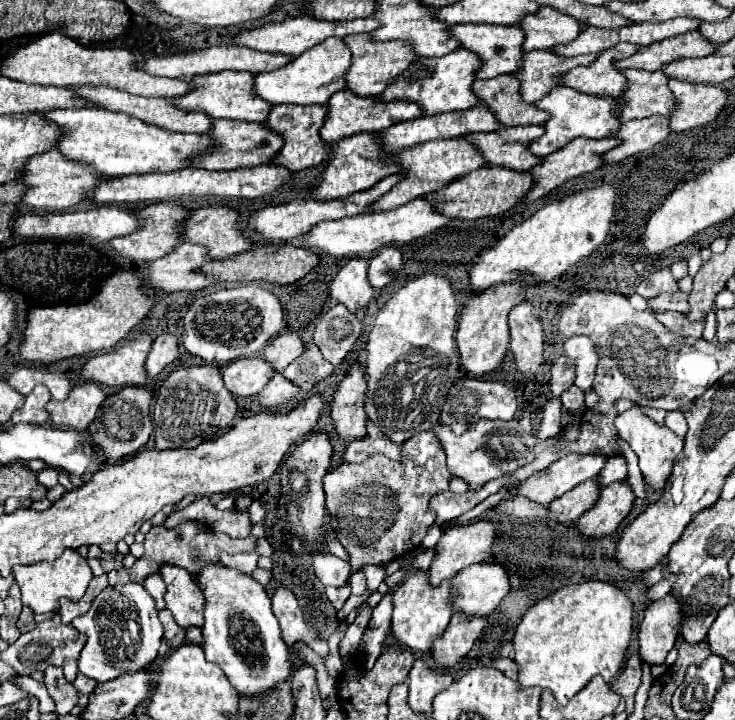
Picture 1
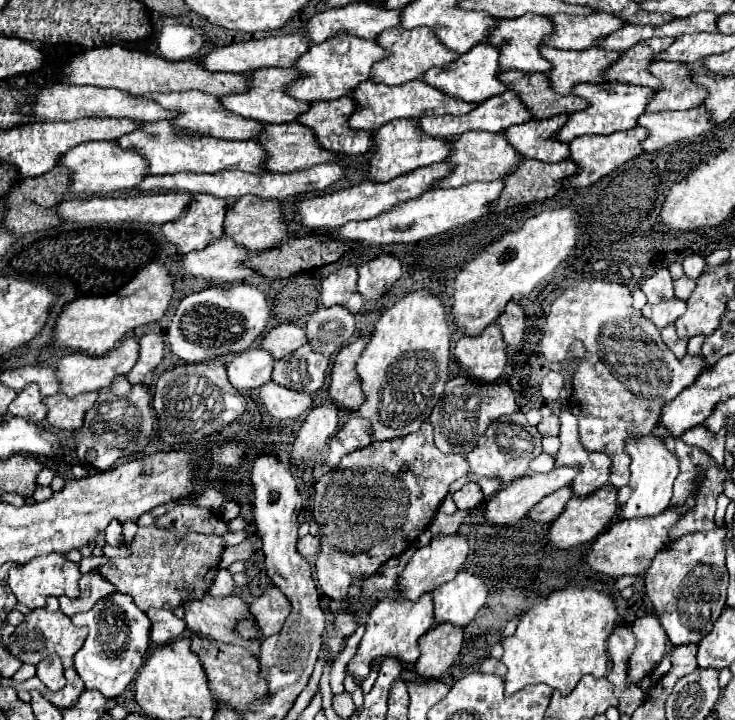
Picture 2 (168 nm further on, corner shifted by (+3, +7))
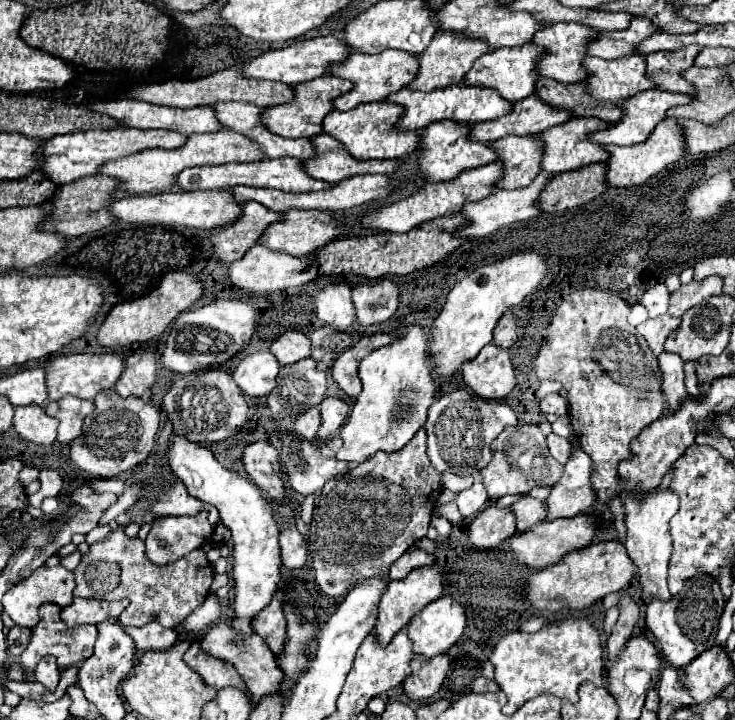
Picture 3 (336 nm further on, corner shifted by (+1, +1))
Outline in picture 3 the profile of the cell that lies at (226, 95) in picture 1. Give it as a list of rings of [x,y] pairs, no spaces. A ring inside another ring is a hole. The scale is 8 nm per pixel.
[[[324,76],[324,78],[316,78],[312,82],[302,82],[296,86],[294,100],[290,104],[266,108],[262,112],[262,122],[268,126],[268,130],[272,130],[274,134],[284,136],[284,138],[314,138],[318,134],[324,134],[322,120],[328,112],[334,110],[332,100],[350,92],[352,88],[354,88],[354,84],[350,80],[342,80],[336,76]]]

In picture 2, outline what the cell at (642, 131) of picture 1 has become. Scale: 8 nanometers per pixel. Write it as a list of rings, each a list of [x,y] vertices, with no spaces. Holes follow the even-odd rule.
[[[692,108],[684,112],[642,114],[638,118],[638,126],[648,128],[648,136],[642,144],[644,152],[654,152],[670,142],[700,136],[712,126],[712,122],[708,120],[704,108]]]

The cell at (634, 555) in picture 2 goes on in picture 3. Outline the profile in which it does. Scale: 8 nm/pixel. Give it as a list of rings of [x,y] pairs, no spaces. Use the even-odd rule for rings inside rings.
[[[620,542],[590,544],[582,550],[566,554],[558,564],[530,574],[526,580],[524,610],[534,608],[550,614],[558,614],[562,610],[584,610],[602,600],[606,594],[624,590],[632,582],[634,574],[636,568]]]

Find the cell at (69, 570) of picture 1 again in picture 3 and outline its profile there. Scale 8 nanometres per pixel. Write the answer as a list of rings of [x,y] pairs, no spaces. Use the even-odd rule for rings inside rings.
[[[40,566],[38,570],[34,570],[28,578],[24,578],[22,582],[14,584],[2,598],[2,608],[4,612],[14,620],[14,624],[22,626],[22,628],[34,628],[38,624],[38,606],[44,602],[54,602],[54,604],[62,604],[68,606],[72,602],[72,590],[74,590],[74,574],[62,566],[54,566],[54,568],[46,568]]]

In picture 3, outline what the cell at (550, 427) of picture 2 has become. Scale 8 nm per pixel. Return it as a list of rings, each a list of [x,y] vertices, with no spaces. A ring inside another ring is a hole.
[[[550,434],[550,436],[546,438],[546,442],[548,442],[548,448],[550,448],[550,454],[552,454],[558,462],[566,464],[566,462],[570,460],[572,444],[570,444],[568,438],[560,438],[560,436],[556,436],[556,434]]]

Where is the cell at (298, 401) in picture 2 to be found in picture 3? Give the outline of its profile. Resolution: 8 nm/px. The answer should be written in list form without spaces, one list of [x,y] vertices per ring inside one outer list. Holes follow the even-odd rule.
[[[318,406],[310,408],[306,414],[302,414],[302,416],[298,416],[298,418],[294,420],[296,432],[298,432],[300,436],[304,436],[306,440],[314,440],[314,438],[316,438],[320,424],[322,424],[322,418],[320,418],[320,408],[318,408]]]

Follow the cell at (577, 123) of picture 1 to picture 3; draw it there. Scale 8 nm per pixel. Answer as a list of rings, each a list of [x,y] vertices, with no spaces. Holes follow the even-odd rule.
[[[658,88],[646,90],[642,94],[636,94],[636,96],[628,98],[628,100],[618,102],[618,106],[624,110],[624,118],[620,122],[616,122],[612,128],[592,132],[590,140],[596,142],[596,144],[602,144],[602,146],[608,146],[608,144],[632,146],[632,144],[646,142],[646,138],[652,134],[654,126],[666,118],[668,108],[680,106],[680,104],[690,104],[690,102],[692,102],[692,96],[688,96],[688,94],[672,94],[672,92],[664,92],[664,90],[658,90]]]

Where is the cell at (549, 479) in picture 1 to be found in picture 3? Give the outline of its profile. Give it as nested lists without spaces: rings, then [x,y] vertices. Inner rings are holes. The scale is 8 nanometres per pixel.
[[[490,504],[468,526],[468,540],[476,550],[490,550],[500,546],[516,532],[516,518],[510,508],[496,508]]]

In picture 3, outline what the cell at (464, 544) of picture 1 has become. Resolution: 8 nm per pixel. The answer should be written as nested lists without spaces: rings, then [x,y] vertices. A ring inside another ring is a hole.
[[[438,566],[416,568],[404,580],[392,580],[378,604],[378,618],[374,628],[374,636],[378,644],[388,646],[390,640],[412,620],[412,616],[416,616],[426,604],[430,604],[440,596],[442,596],[442,572],[438,570]]]

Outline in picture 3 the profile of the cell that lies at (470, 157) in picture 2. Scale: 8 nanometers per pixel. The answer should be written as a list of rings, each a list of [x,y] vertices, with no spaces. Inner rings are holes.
[[[506,136],[492,144],[504,162],[504,178],[500,180],[498,188],[526,188],[540,174],[544,142],[538,136]]]

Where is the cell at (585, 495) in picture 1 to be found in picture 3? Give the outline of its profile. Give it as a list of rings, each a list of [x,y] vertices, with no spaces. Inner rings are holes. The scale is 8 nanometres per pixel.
[[[524,496],[520,500],[516,500],[510,510],[514,510],[514,516],[516,516],[516,528],[522,532],[538,522],[544,522],[546,520],[546,508],[544,508],[544,502],[532,498],[532,496]]]

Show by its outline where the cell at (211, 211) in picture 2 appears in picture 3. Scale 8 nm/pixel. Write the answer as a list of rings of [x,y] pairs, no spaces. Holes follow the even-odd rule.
[[[258,202],[242,204],[242,218],[232,226],[214,228],[210,230],[210,240],[216,246],[216,256],[222,262],[234,262],[254,246],[264,230],[274,224],[282,222],[282,214],[268,210]]]

